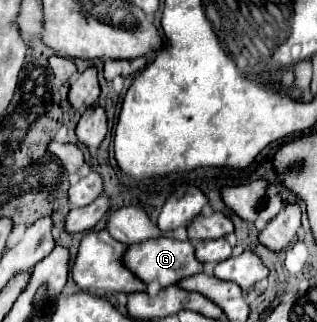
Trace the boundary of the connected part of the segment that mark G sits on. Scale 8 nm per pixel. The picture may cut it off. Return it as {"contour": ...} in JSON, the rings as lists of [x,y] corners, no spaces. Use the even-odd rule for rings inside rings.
{"contour":[[[172,237],[166,239],[154,239],[154,241],[144,241],[138,245],[130,245],[124,259],[122,259],[144,283],[152,283],[158,281],[160,287],[168,287],[168,285],[176,285],[178,281],[202,273],[202,263],[196,259],[196,251],[194,251],[194,243],[192,241],[178,241]]]}

